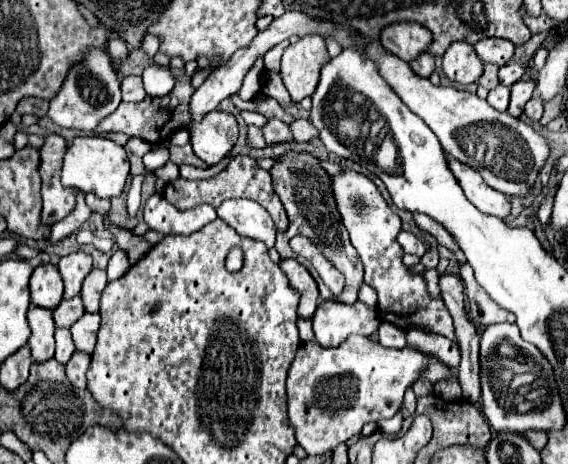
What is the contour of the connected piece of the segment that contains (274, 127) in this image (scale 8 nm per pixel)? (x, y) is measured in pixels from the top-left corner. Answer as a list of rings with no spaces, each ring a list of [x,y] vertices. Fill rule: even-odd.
[[[269,120],[269,124],[263,128],[263,136],[267,144],[279,144],[279,142],[293,142],[293,134],[289,126],[281,120]]]

